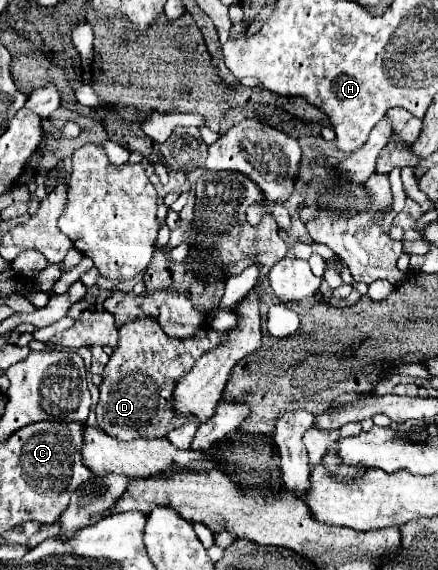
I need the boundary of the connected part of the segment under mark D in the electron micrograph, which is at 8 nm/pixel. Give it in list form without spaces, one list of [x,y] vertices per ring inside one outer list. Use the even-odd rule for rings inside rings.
[[[149,316],[123,324],[119,334],[119,346],[109,358],[103,372],[103,382],[99,386],[101,400],[95,408],[99,428],[117,440],[135,440],[163,438],[165,430],[179,428],[185,422],[195,422],[197,418],[193,414],[179,414],[173,408],[175,384],[205,352],[217,348],[229,334],[213,330],[205,324],[195,336],[179,340],[167,336],[161,324]]]

